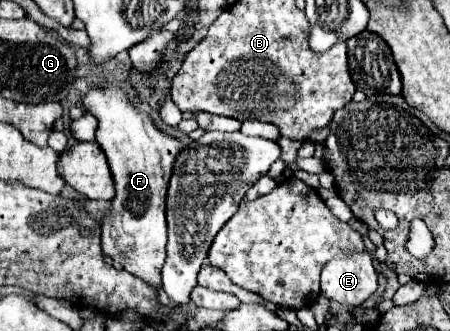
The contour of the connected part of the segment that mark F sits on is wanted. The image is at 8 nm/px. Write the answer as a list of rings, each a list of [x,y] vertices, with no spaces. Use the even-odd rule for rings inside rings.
[[[108,80],[106,88],[90,90],[84,98],[84,108],[98,120],[96,142],[108,158],[116,190],[108,214],[102,218],[102,250],[124,270],[160,290],[160,270],[166,260],[164,202],[170,170],[178,150],[182,150],[182,142],[162,134],[146,114],[138,112],[116,80]]]

